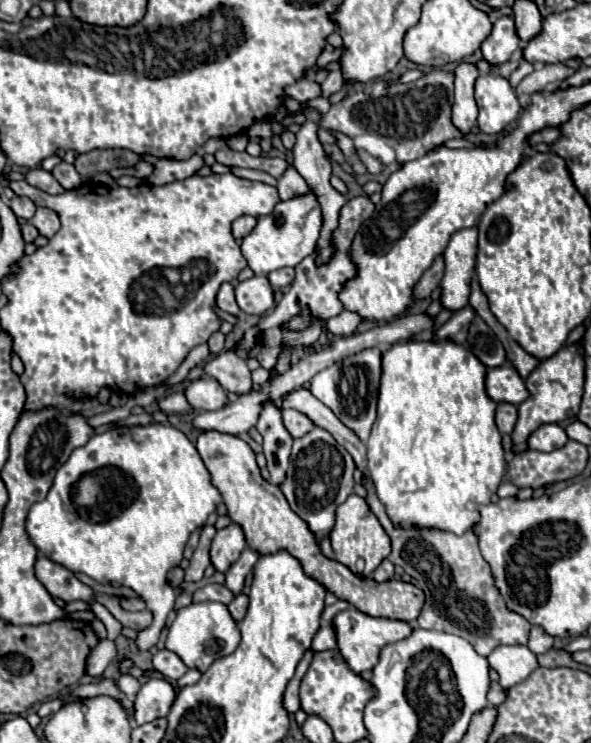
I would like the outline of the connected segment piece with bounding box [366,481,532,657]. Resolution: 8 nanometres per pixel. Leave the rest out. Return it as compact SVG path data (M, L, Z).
M370 481L366 483L366 489L366 501L392 541L392 553L388 559L394 565L400 565L426 595L424 607L416 619L418 627L464 637L482 657L488 657L498 645L526 645L532 625L522 615L506 607L498 587L494 585L490 565L480 555L474 531L458 537L436 529L396 529L384 513L384 505L376 501L376 491Z

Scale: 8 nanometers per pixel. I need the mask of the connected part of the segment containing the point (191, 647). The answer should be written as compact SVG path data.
M192 603L188 607L178 609L174 623L168 629L168 637L164 641L166 649L172 649L188 669L198 669L204 673L216 659L232 655L240 643L240 631L236 621L232 619L228 607L224 603Z

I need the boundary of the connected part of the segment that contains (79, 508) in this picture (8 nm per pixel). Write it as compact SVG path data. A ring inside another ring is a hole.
M162 423L118 427L92 435L86 445L72 451L70 459L58 469L46 499L32 505L26 519L26 533L32 545L50 561L74 573L84 573L96 583L120 583L134 589L154 615L146 633L138 633L134 641L140 651L148 651L158 645L160 631L176 599L176 591L166 583L166 573L182 561L190 533L206 525L208 515L216 511L220 501L220 491L210 483L208 469L182 431Z

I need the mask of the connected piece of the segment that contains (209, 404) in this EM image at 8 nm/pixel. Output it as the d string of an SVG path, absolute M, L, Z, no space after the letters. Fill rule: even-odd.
M202 377L192 381L186 387L186 397L188 403L196 409L196 411L214 411L214 409L222 409L228 401L228 393L224 391L224 387L212 379L212 377Z

